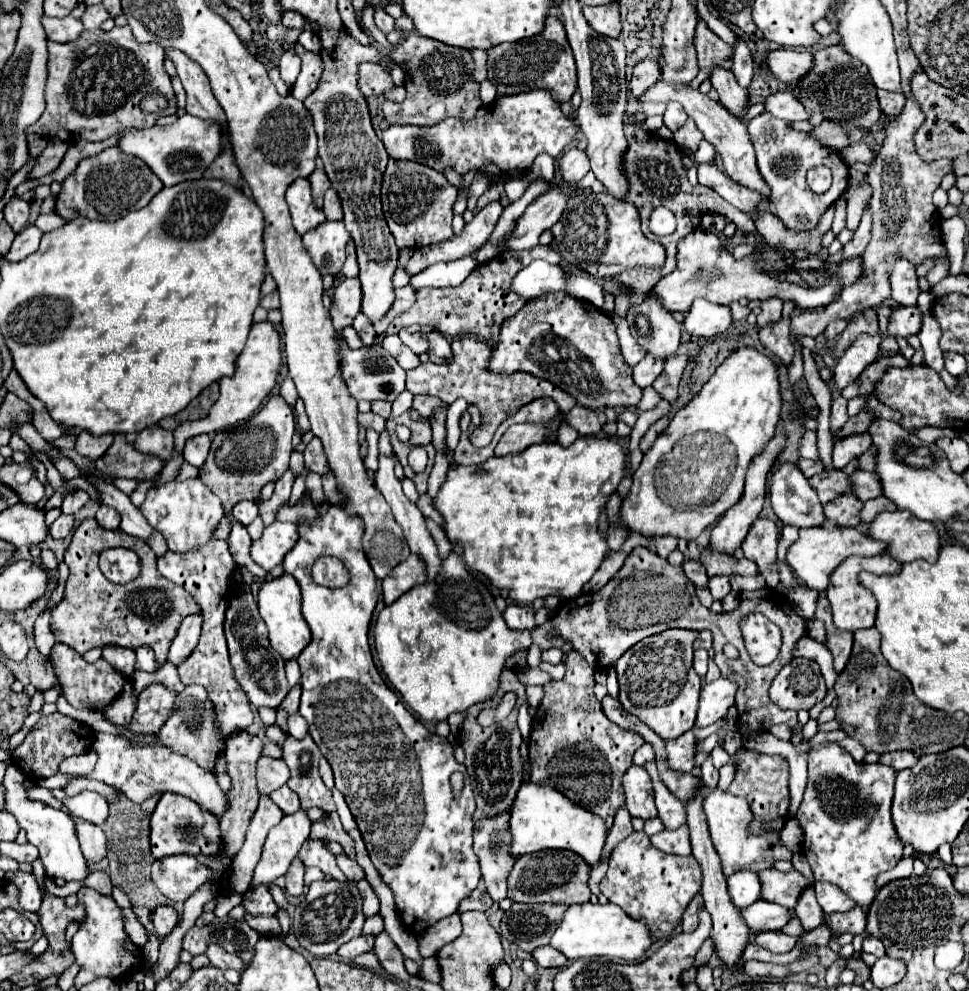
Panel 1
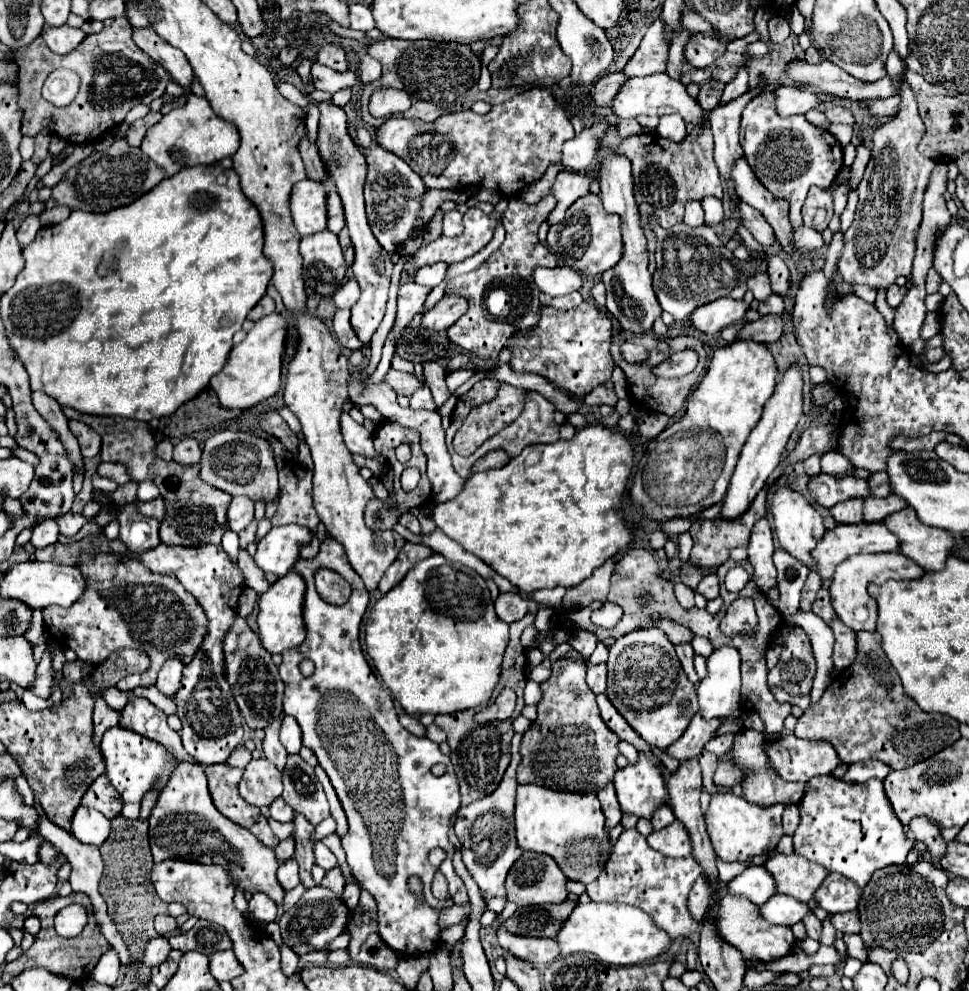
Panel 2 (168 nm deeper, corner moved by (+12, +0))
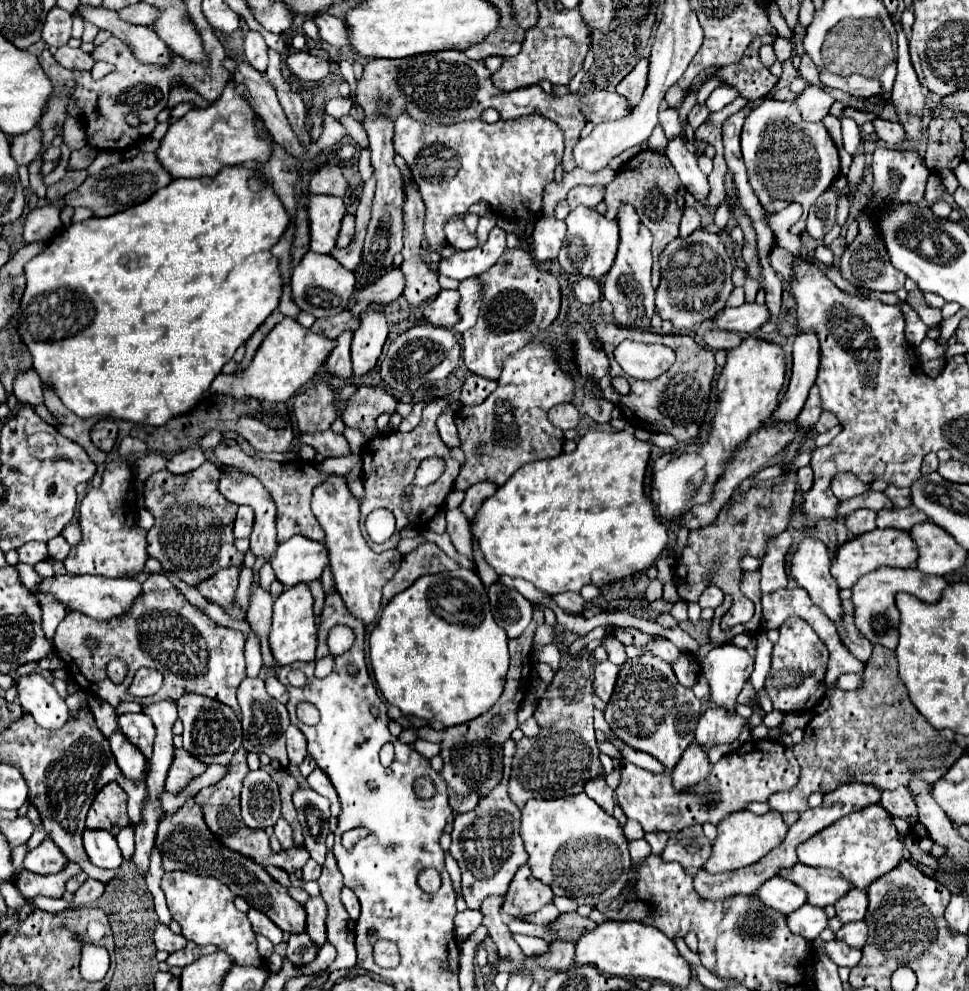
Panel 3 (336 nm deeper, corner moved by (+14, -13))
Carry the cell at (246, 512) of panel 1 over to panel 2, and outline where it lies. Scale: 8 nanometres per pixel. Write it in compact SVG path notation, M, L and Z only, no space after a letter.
M234 497L228 507L228 527L234 533L240 533L254 519L254 501L248 497Z

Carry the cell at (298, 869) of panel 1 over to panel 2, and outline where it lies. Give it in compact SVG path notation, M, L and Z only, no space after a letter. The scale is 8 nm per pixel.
M294 857L280 863L276 877L278 877L278 883L282 885L282 889L286 889L286 891L300 883L300 879L298 879L298 863L294 861Z

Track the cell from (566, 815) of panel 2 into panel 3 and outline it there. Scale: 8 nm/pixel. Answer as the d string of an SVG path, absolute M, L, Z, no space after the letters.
M584 792L576 796L566 796L558 800L528 800L522 808L522 826L520 834L526 844L526 852L530 854L528 866L532 874L542 880L544 884L552 886L556 896L572 898L578 906L590 904L596 906L598 902L610 900L618 896L630 880L630 854L628 854L628 840L620 822L606 814L592 798Z

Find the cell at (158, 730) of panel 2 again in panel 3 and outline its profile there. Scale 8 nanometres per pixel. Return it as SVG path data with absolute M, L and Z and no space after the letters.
M122 714L118 718L120 732L144 754L144 758L152 756L152 744L156 730L152 726L152 720L146 714Z

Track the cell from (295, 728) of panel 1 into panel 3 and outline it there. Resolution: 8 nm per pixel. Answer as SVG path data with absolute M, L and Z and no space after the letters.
M290 724L288 730L286 730L286 744L288 744L290 764L298 766L306 758L308 750L306 750L306 738L304 738L304 734L300 734L300 730L294 724Z

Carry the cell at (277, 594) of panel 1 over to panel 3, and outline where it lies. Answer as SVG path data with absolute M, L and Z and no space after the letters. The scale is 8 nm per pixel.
M296 584L286 588L274 600L274 618L272 618L272 632L270 632L270 646L276 662L280 666L300 662L312 662L316 658L316 624L314 624L314 598L310 594L308 584Z

